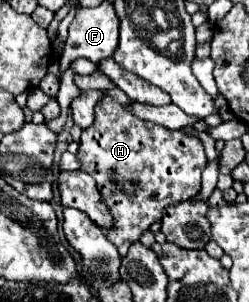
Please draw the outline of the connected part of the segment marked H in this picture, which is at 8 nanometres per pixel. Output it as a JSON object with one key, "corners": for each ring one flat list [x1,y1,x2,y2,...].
{"corners":[[118,88,108,90,104,100,100,100,96,108,94,124,82,132,80,150,76,154,80,160,80,170,88,172,96,180,102,202,108,206,108,212,112,216,112,226,106,230,106,238,116,248,120,248,124,242,138,244,140,236,150,228,150,224,162,218,166,206,196,196,200,190,200,174,208,164,208,158,204,154,204,144,200,142,200,138,192,134,184,134,180,130,162,128,154,122,138,120,136,116,124,112,124,106,128,102,130,100,122,90]]}

